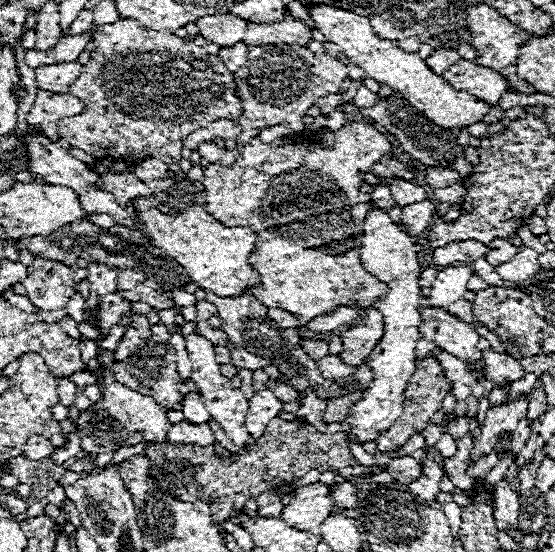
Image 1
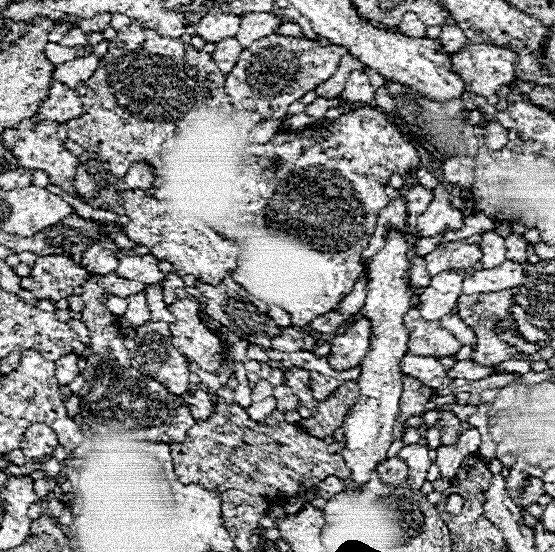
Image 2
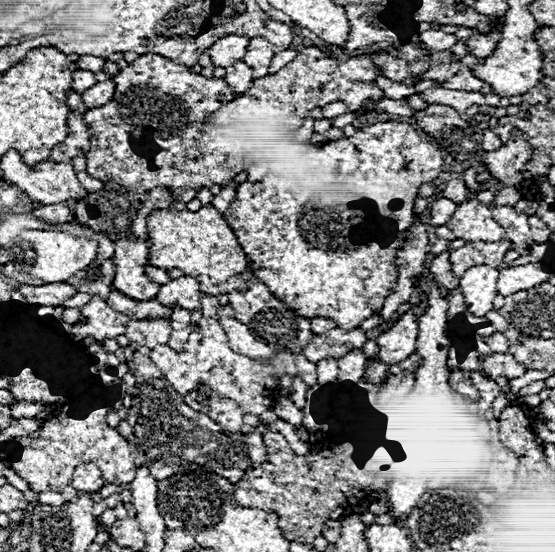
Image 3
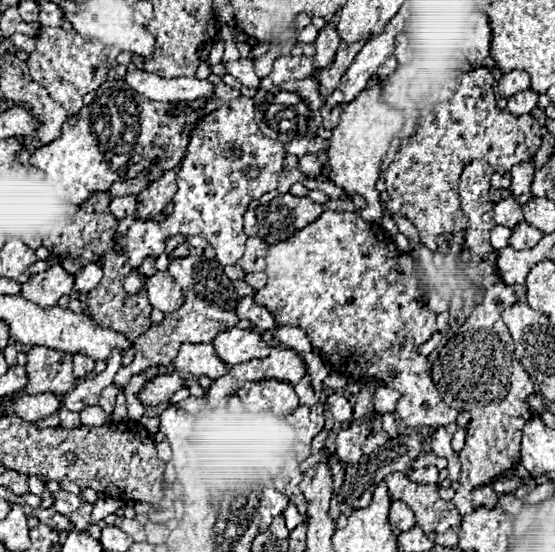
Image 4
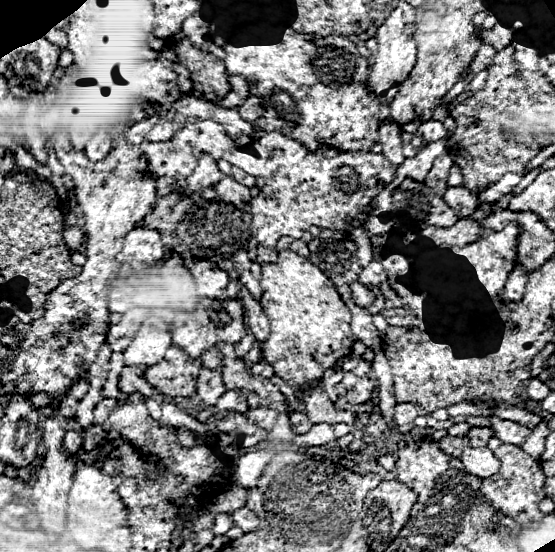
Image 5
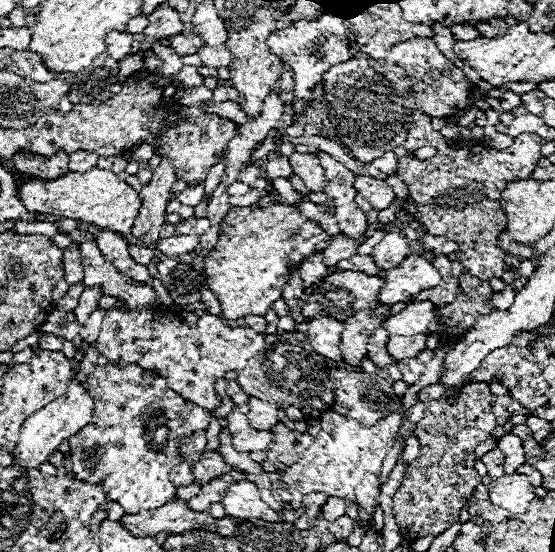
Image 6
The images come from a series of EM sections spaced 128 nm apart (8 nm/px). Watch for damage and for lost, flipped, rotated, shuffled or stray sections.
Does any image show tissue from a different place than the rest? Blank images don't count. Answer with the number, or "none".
none

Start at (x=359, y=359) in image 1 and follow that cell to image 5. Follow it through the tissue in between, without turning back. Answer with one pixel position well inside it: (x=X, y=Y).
(x=209, y=278)

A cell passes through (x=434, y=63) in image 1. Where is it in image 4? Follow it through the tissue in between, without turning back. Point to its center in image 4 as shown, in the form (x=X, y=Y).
(x=512, y=505)

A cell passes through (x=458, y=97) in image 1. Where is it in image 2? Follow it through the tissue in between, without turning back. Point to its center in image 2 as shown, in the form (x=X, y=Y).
(x=421, y=63)

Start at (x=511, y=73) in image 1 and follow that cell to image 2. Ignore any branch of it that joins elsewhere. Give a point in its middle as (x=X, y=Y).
(x=485, y=18)

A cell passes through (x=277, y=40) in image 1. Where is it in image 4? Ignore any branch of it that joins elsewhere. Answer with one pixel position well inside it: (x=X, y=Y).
(x=522, y=237)

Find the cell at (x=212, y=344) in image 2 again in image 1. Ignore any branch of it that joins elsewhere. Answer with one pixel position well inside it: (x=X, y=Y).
(x=227, y=405)

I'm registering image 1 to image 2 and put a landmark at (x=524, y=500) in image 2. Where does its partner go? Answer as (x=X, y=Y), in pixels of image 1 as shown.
(x=540, y=521)

